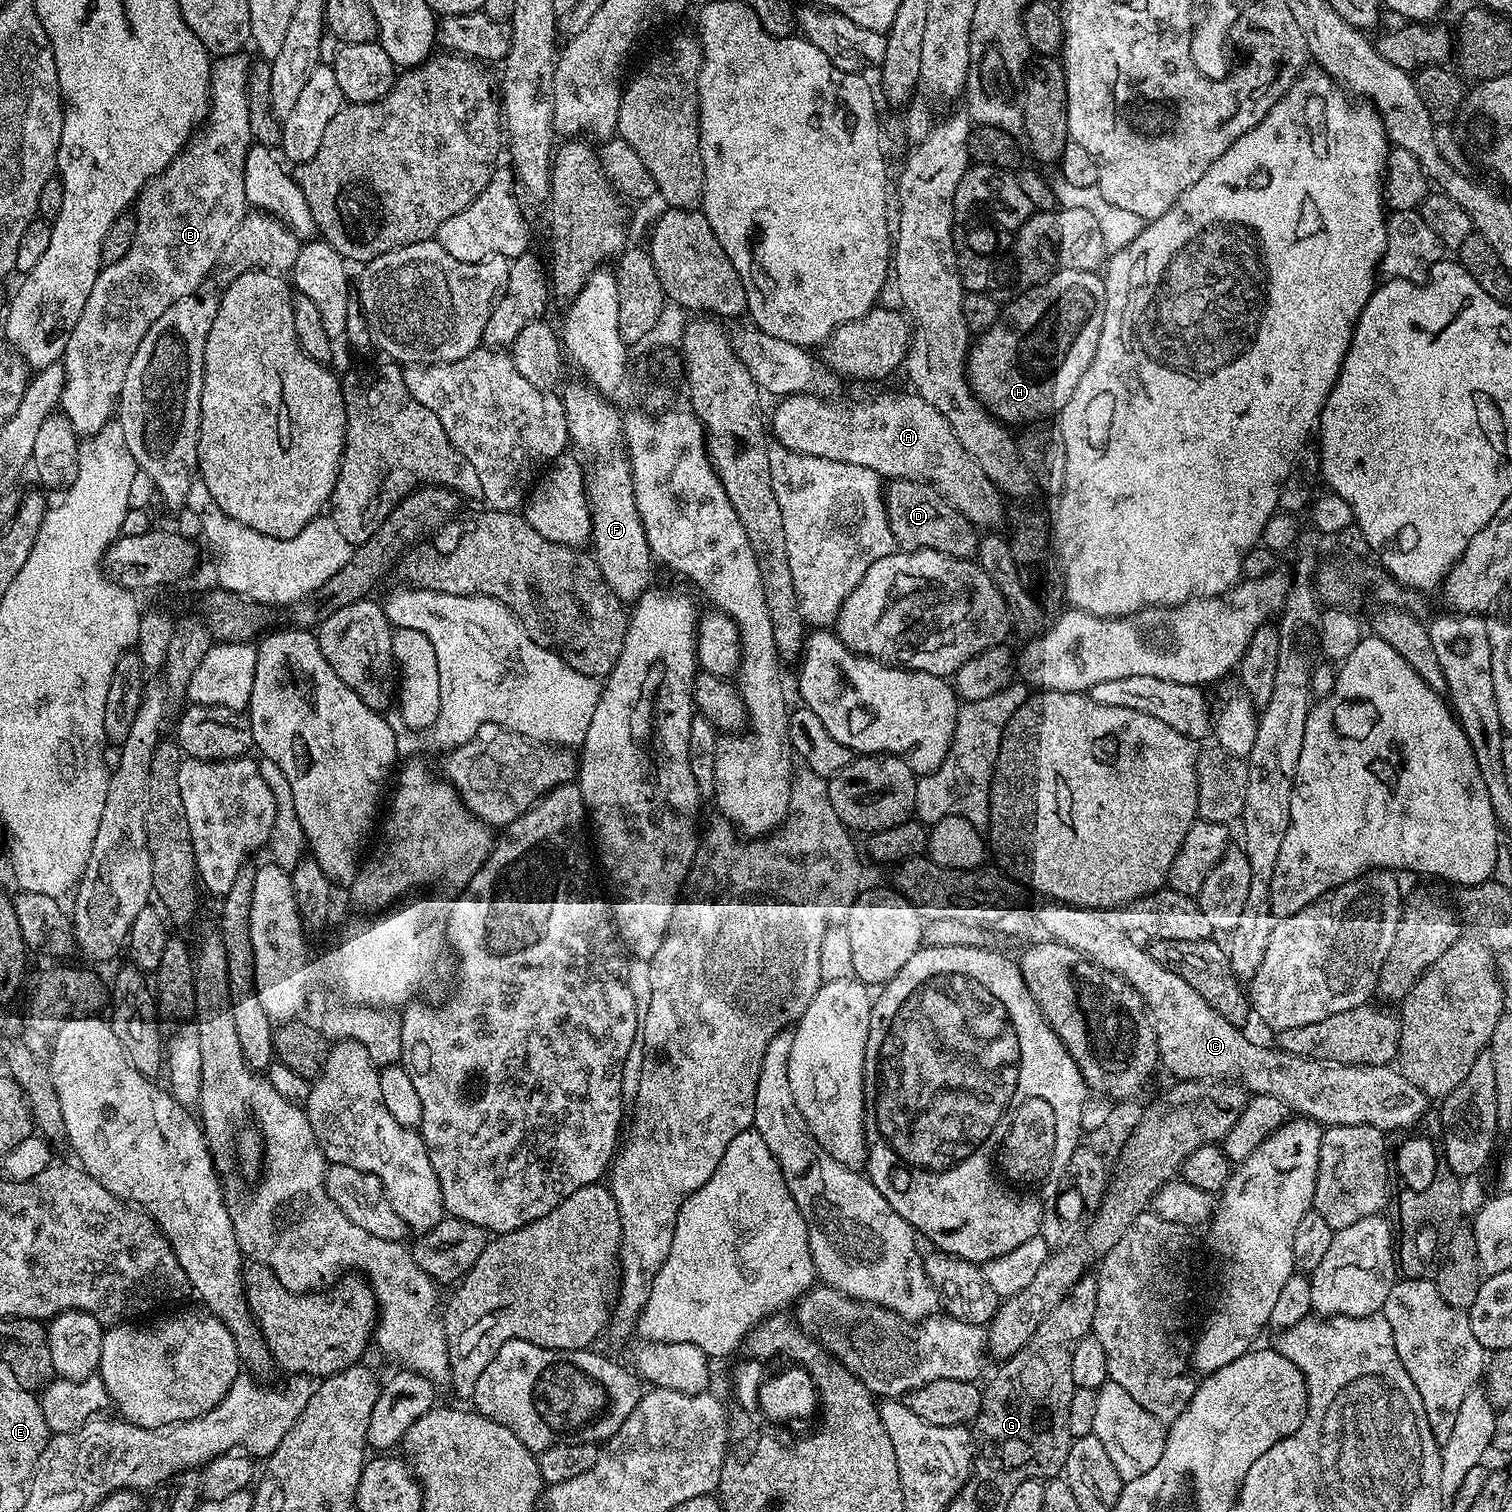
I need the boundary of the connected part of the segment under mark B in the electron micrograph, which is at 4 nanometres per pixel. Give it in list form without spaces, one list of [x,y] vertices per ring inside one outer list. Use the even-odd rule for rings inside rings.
[[[235,52],[219,57],[213,63],[208,114],[204,123],[195,129],[192,139],[174,158],[174,162],[170,162],[162,174],[145,182],[134,205],[134,243],[130,250],[126,250],[126,258],[101,267],[94,282],[94,290],[90,290],[90,298],[86,298],[82,318],[78,318],[78,326],[74,326],[62,357],[64,389],[60,408],[64,416],[70,418],[70,426],[76,431],[77,437],[93,436],[113,419],[122,382],[126,382],[126,369],[130,367],[130,358],[134,358],[134,350],[138,350],[138,342],[146,338],[146,330],[150,330],[150,326],[154,326],[154,322],[158,322],[158,318],[162,318],[162,314],[166,314],[166,310],[170,310],[178,298],[195,296],[201,291],[203,284],[200,283],[213,275],[220,261],[226,238],[238,230],[238,222],[242,222],[242,218],[250,211],[244,171],[248,149],[254,141],[250,130],[248,101],[250,60],[246,57],[244,52]]]

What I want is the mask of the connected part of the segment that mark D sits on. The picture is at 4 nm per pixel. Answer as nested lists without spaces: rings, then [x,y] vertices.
[[[893,479],[884,493],[884,505],[897,549],[913,552],[919,548],[929,548],[947,556],[957,556],[959,560],[975,557],[978,543],[976,525],[954,510],[954,506],[946,503],[943,496],[930,485],[917,479]]]

